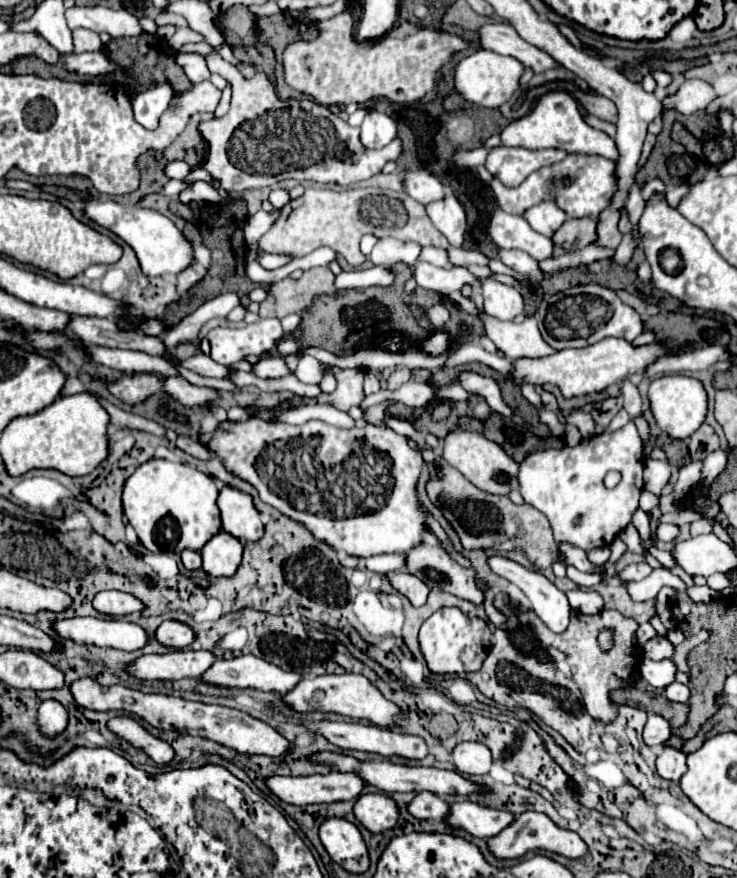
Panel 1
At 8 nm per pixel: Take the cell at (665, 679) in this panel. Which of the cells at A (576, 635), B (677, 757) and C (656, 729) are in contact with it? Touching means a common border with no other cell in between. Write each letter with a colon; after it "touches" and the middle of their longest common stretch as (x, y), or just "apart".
A: touches (640, 672)
B: apart
C: apart

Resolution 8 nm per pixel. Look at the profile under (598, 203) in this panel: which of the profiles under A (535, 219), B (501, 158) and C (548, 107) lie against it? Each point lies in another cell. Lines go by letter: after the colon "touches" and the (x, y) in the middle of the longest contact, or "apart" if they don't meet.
A: touches (546, 200)
B: touches (528, 174)
C: touches (593, 153)

